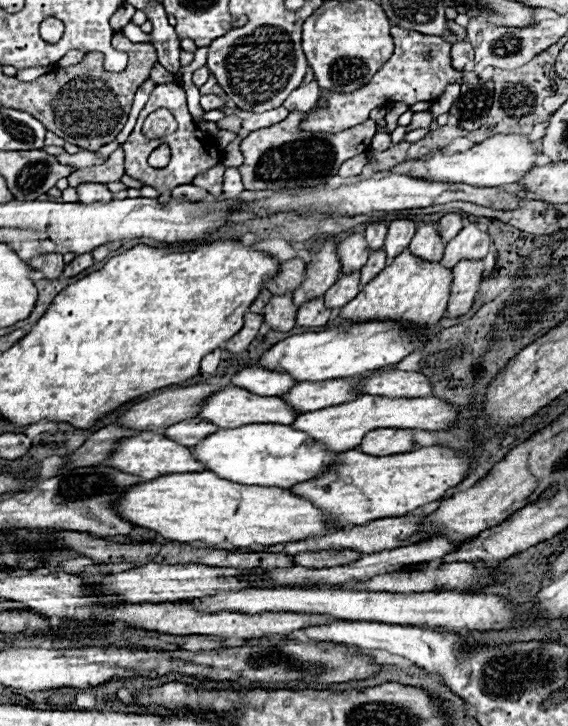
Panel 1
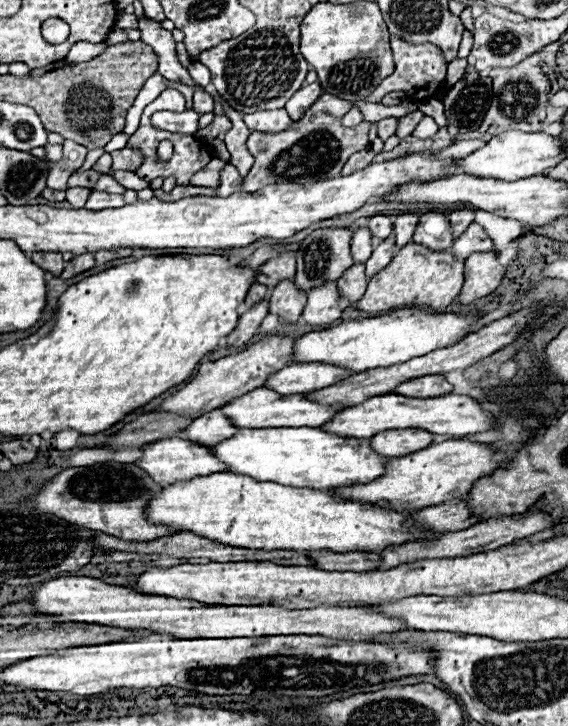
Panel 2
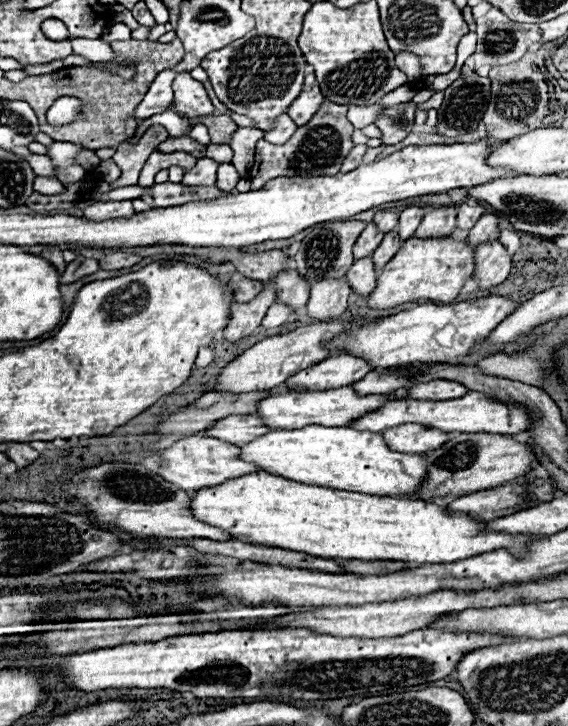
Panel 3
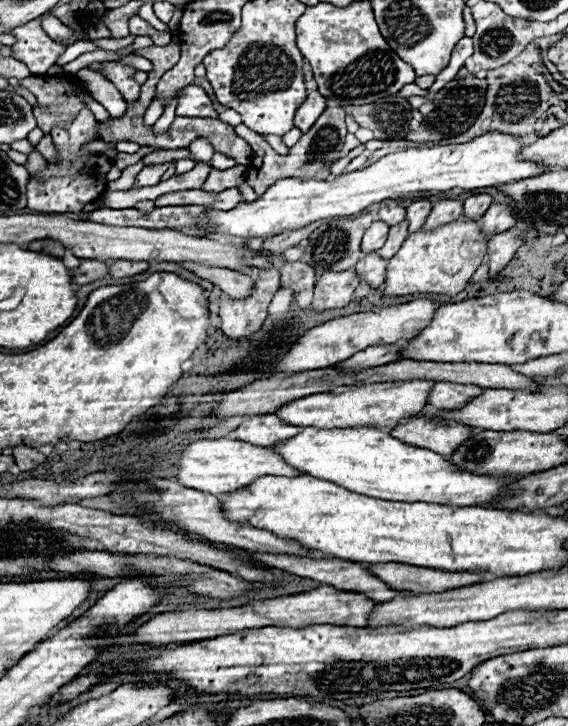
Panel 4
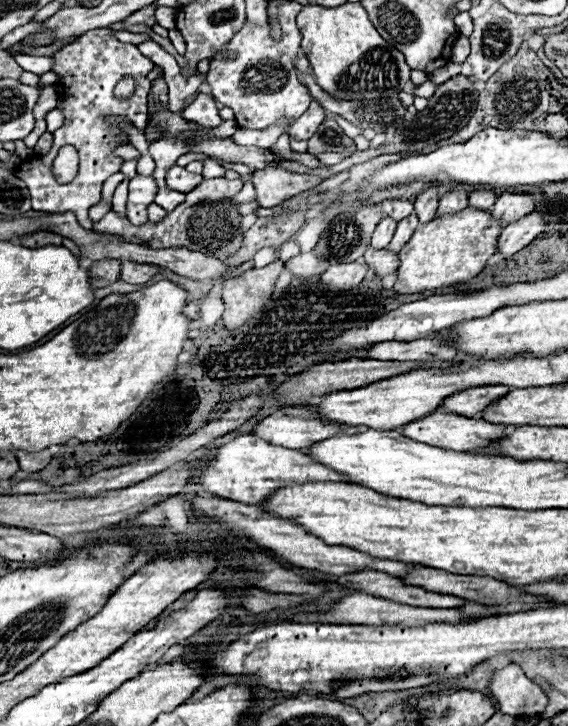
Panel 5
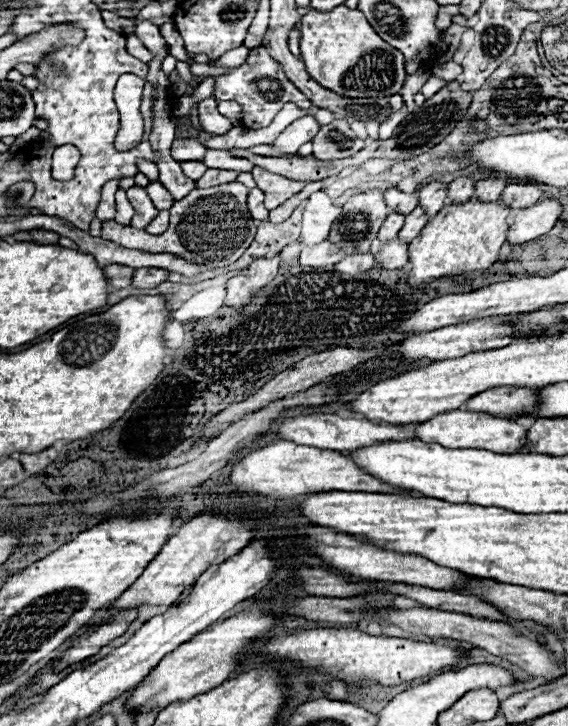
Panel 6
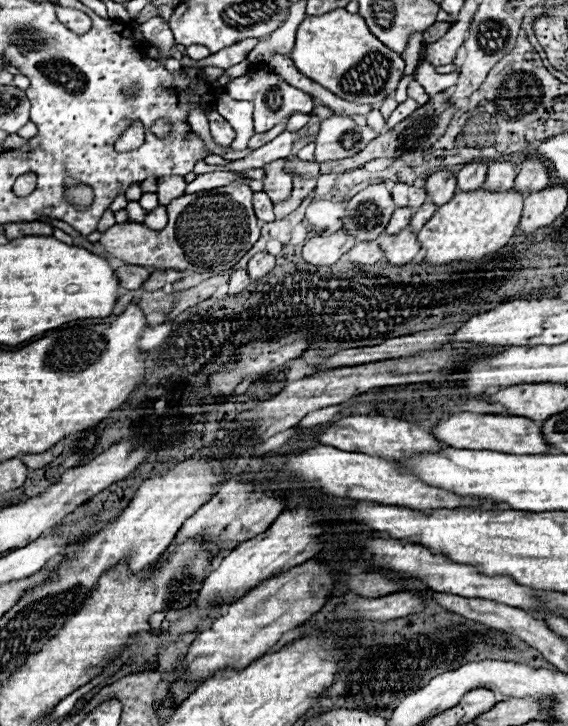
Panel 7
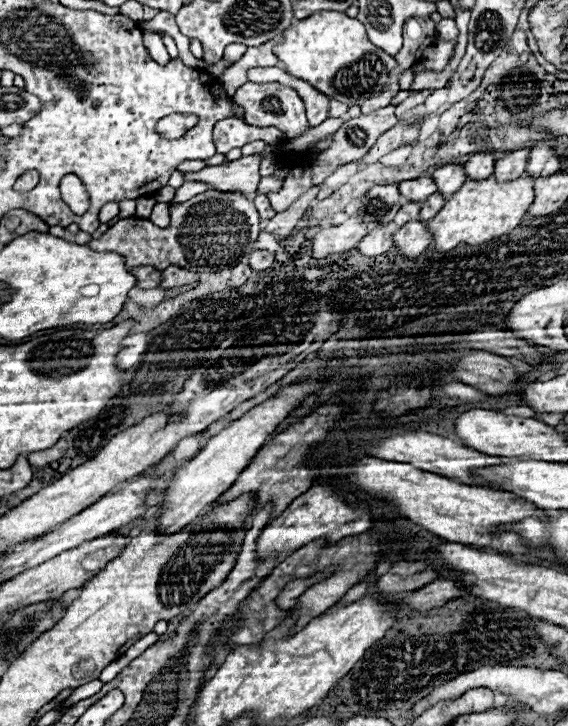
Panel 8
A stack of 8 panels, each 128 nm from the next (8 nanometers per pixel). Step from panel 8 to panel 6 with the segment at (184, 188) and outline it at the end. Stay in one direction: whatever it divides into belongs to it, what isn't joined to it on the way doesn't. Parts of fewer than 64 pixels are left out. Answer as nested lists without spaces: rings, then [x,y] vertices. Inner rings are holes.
[[[208,168],[204,172],[202,178],[196,180],[196,188],[212,188],[212,186],[220,186],[220,184],[228,184],[234,182],[238,178],[240,172],[232,172],[232,170],[218,170],[218,168]]]

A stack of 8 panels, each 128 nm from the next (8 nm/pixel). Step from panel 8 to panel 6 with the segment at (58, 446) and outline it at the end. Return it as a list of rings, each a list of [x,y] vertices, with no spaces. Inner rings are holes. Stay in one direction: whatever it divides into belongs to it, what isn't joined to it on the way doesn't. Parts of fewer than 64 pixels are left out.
[[[46,448],[44,452],[38,452],[38,454],[20,454],[20,462],[22,462],[24,470],[32,476],[32,474],[40,472],[42,468],[46,468],[56,456],[58,456],[58,452],[54,448]]]

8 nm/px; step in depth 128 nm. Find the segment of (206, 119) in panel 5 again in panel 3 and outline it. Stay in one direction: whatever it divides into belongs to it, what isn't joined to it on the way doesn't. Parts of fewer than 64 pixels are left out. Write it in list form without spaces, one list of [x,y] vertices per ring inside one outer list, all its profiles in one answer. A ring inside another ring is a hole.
[[[182,72],[174,80],[174,112],[186,118],[200,118],[210,116],[214,106],[202,86],[202,82],[194,80],[188,72]]]

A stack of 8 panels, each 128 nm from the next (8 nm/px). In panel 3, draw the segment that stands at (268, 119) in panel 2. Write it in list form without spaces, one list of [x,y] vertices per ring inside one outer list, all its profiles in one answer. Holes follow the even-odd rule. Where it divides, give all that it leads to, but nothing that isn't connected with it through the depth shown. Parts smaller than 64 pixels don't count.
[[[232,112],[230,116],[226,116],[226,114],[218,114],[218,116],[216,116],[216,114],[212,114],[212,116],[203,116],[190,120],[192,126],[198,124],[198,122],[208,128],[210,138],[212,138],[212,144],[230,144],[232,134],[238,130],[238,126],[240,126],[240,128],[252,126],[250,118],[246,118],[246,116],[242,116],[242,114],[236,114],[236,112]],[[280,116],[278,120],[276,120],[276,128],[274,130],[270,130],[270,132],[266,132],[266,140],[268,142],[272,142],[272,144],[284,144],[284,142],[288,142],[290,140],[290,136],[296,132],[296,124],[290,120],[290,116]]]

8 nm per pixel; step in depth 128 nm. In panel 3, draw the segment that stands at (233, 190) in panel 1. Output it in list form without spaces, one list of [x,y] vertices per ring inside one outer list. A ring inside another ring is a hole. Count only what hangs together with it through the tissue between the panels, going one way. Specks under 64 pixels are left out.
[[[220,164],[218,166],[218,176],[216,176],[216,186],[224,188],[226,192],[232,192],[242,176],[236,172],[232,164]]]

